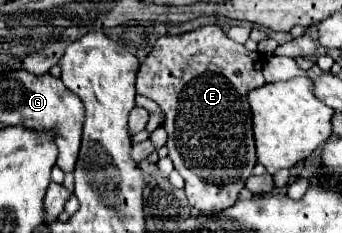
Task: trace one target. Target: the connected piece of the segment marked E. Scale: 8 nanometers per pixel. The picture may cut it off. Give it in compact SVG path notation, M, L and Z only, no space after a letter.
M203 26L181 36L159 38L139 68L137 92L155 100L163 108L163 126L169 132L169 156L175 164L175 170L185 178L185 194L189 204L203 214L215 214L223 208L231 208L231 204L237 202L245 180L253 174L253 166L257 164L247 92L265 84L261 68L261 54L229 40L219 26Z

